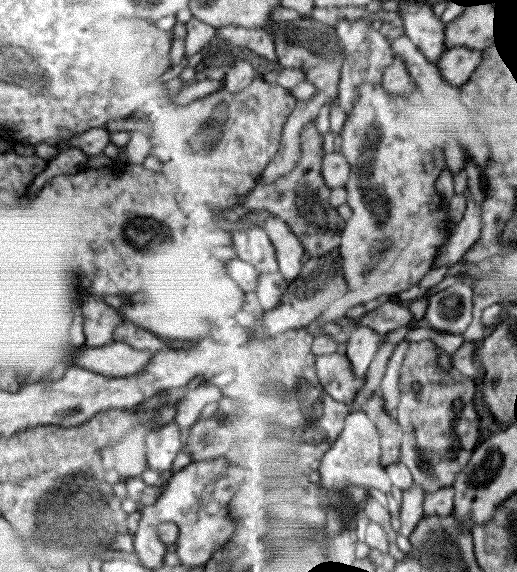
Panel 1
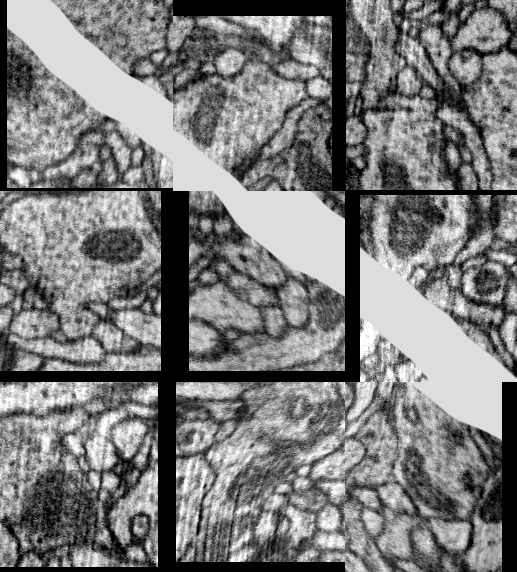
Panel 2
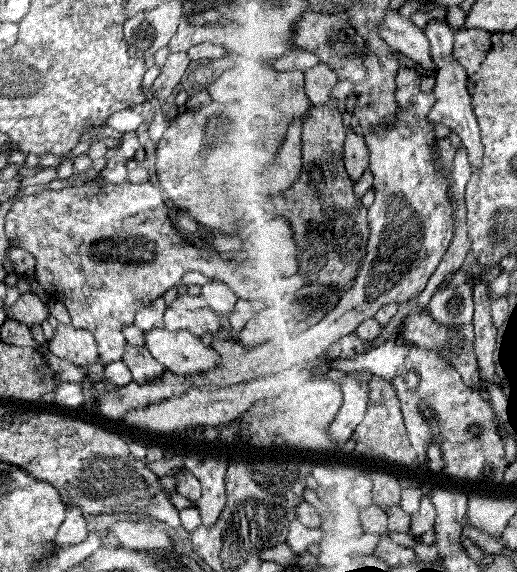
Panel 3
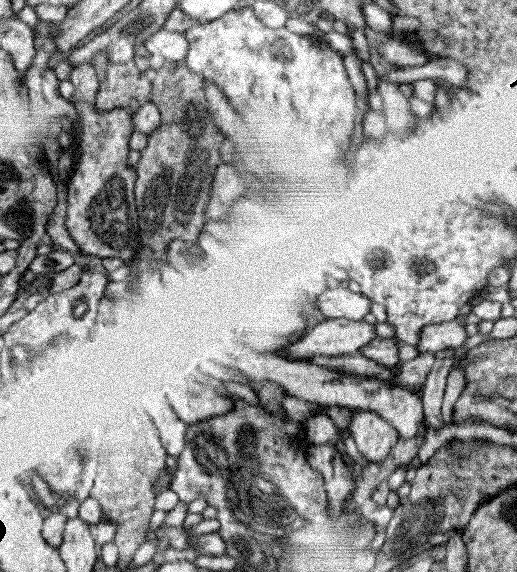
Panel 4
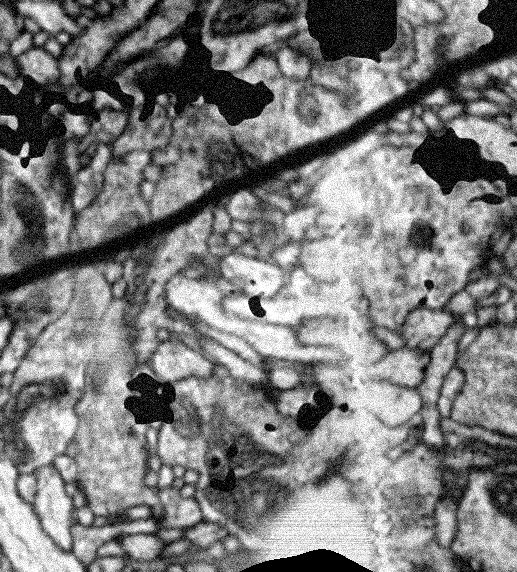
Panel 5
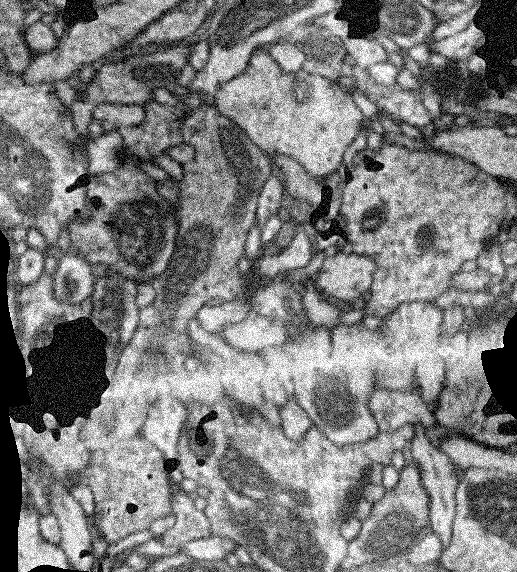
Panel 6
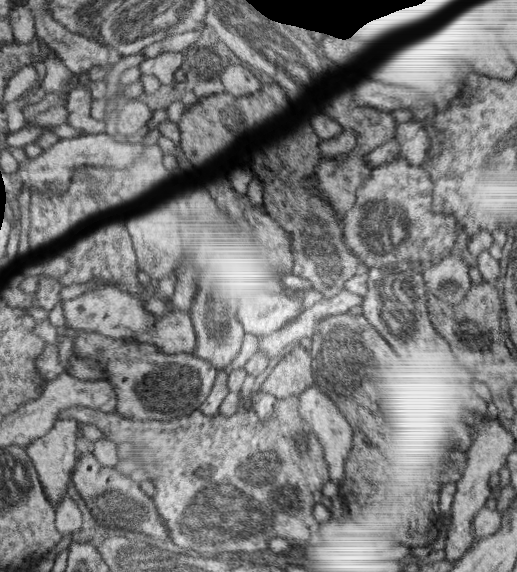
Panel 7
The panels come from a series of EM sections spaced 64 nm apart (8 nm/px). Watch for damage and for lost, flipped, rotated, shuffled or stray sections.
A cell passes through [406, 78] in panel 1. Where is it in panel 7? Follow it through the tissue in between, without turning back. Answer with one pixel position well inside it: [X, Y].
[379, 96]

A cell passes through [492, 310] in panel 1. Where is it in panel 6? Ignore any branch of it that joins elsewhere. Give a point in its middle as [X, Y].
[29, 265]

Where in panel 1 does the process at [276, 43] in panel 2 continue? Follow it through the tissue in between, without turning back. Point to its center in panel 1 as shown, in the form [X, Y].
[216, 2]

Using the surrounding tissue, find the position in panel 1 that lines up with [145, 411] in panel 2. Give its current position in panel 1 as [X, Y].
[182, 412]

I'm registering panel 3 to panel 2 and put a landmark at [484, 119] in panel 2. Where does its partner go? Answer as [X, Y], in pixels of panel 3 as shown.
[484, 112]

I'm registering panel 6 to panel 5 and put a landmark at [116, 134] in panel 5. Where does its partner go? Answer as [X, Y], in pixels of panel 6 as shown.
[129, 121]

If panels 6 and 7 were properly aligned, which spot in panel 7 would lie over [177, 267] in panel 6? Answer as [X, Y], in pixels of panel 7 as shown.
[333, 252]

